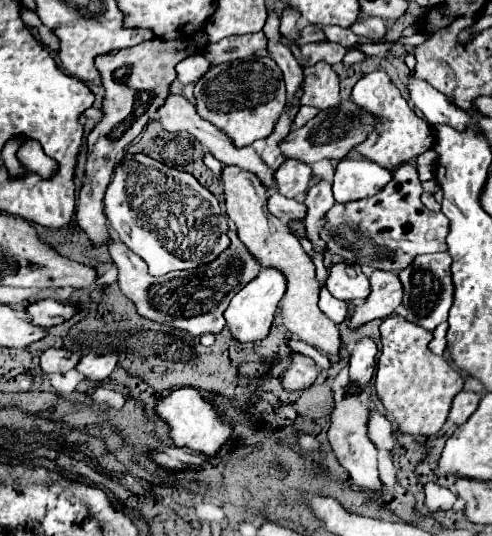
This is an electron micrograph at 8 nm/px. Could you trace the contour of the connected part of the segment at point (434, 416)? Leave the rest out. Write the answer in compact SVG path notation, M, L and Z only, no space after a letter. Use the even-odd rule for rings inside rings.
M388 316L380 324L382 354L376 368L376 394L388 416L396 422L400 434L434 436L446 422L454 396L462 390L464 380L442 356L434 356L428 348L432 332L414 326L404 316Z

